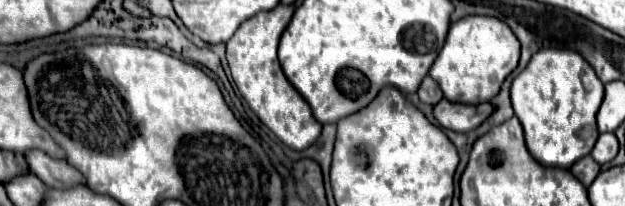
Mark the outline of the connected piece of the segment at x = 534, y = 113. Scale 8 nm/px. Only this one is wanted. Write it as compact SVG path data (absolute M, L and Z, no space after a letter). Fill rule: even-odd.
M566 49L538 51L514 79L510 95L514 113L524 127L528 151L538 163L570 169L592 151L598 139L596 113L604 97L604 85L582 55Z

